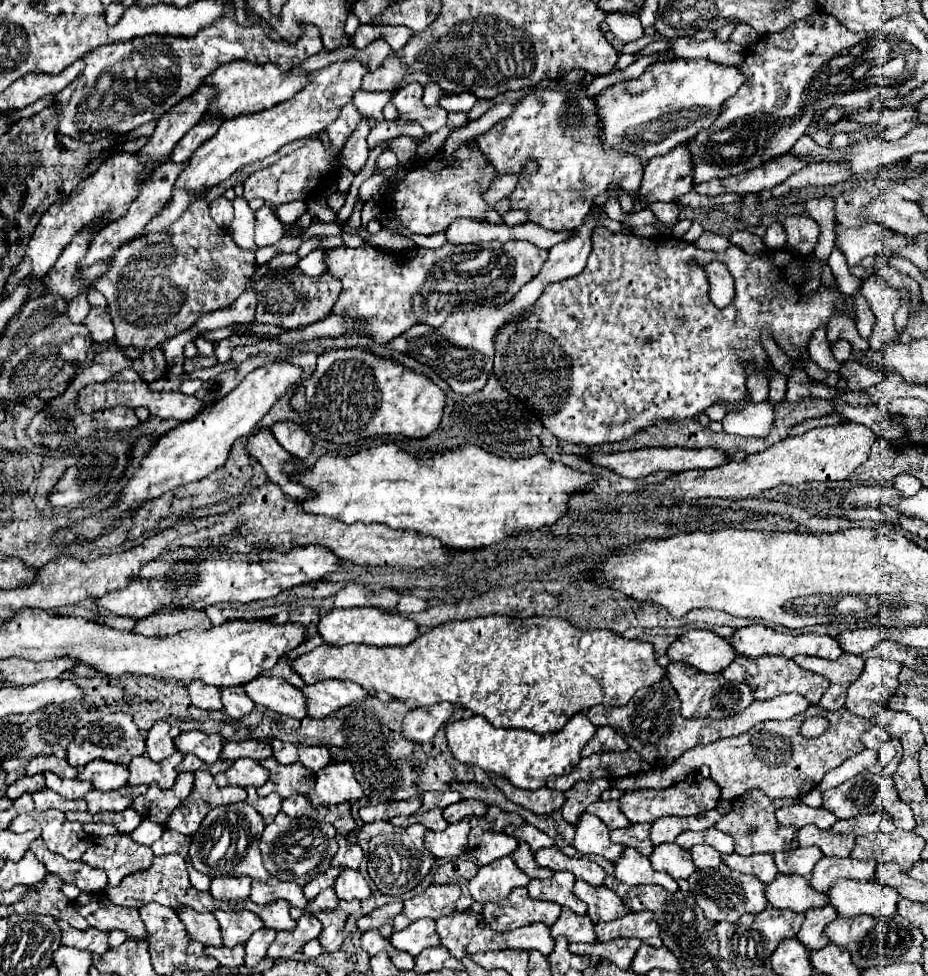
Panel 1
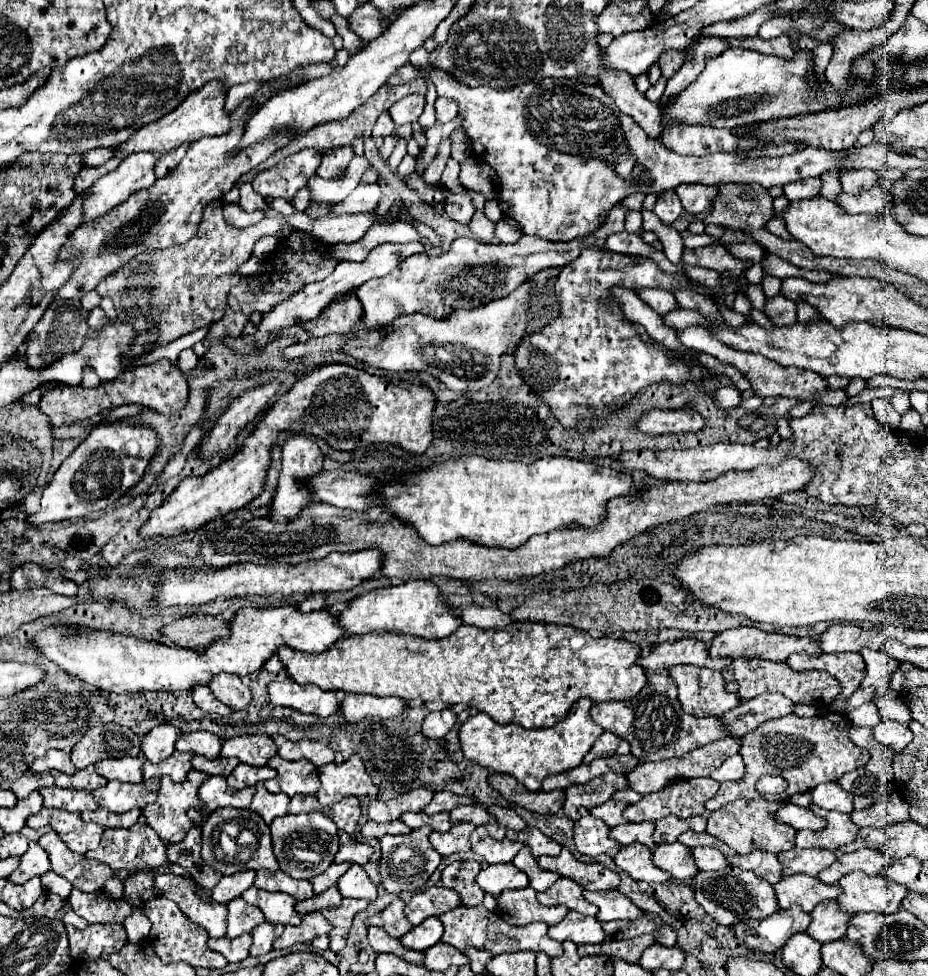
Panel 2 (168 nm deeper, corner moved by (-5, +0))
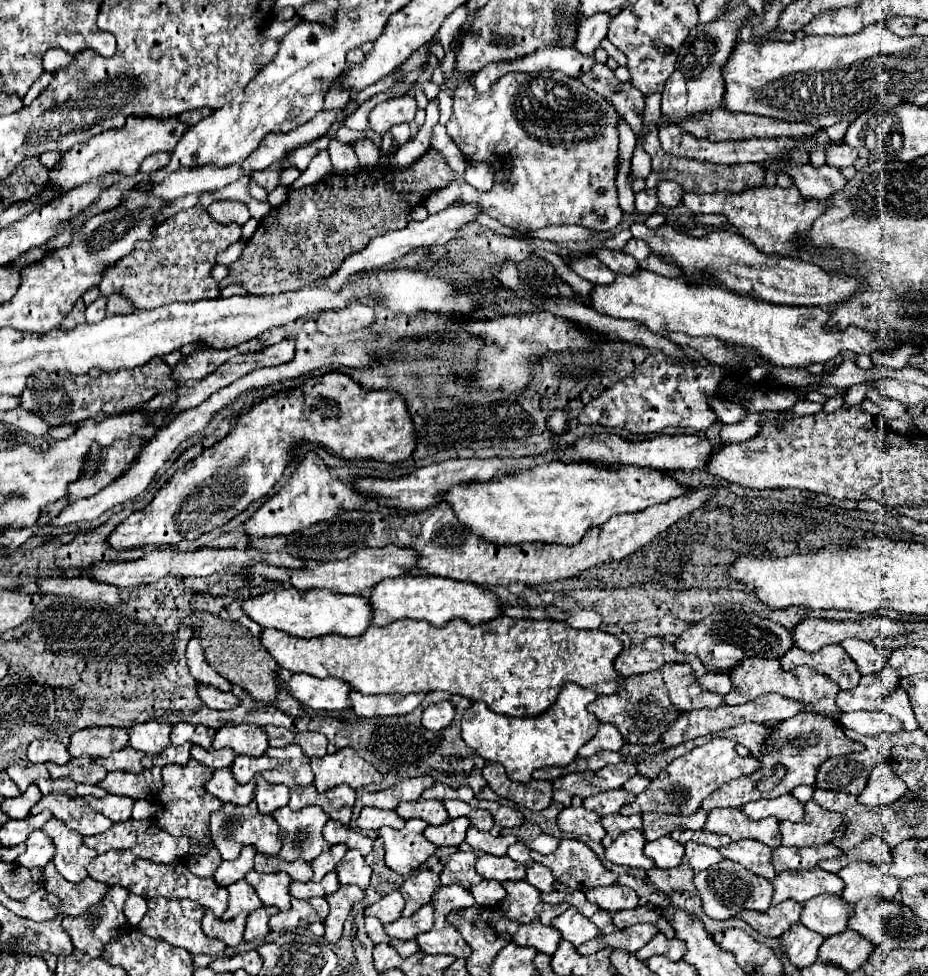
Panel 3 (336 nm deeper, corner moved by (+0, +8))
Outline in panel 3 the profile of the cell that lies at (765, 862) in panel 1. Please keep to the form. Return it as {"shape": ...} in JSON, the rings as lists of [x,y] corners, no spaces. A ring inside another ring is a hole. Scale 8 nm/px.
{"shape":[[[736,841],[736,843],[730,843],[728,847],[720,847],[718,849],[726,859],[732,859],[732,861],[738,861],[744,869],[748,869],[750,873],[754,875],[760,875],[764,879],[774,879],[776,877],[776,871],[770,863],[770,857],[772,857],[772,849],[760,841]]]}

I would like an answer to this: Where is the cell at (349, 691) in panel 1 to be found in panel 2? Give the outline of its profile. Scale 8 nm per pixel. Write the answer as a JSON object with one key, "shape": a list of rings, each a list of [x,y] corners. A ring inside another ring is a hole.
{"shape":[[[345,693],[339,713],[345,717],[345,721],[355,723],[365,717],[397,717],[405,709],[405,701],[397,697],[377,697],[367,693]]]}

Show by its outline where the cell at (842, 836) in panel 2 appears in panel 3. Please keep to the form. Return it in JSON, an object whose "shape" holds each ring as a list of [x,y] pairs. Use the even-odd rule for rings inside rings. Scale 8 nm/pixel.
{"shape":[[[812,799],[808,803],[804,803],[804,819],[802,821],[780,821],[778,829],[780,829],[780,837],[782,837],[782,845],[786,847],[812,847],[812,845],[820,845],[820,843],[830,843],[836,831],[836,825],[840,825],[840,815],[822,809],[820,805],[816,805]]]}

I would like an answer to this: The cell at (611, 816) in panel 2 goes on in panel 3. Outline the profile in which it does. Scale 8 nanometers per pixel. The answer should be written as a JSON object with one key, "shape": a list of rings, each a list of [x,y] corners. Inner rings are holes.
{"shape":[[[614,789],[614,791],[604,791],[604,793],[584,799],[584,807],[604,817],[610,813],[618,813],[620,807],[626,805],[628,801],[630,801],[630,793],[626,789]]]}

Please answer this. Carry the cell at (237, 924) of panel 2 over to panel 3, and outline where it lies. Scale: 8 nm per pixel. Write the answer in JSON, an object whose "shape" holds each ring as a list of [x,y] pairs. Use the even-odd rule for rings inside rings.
{"shape":[[[240,879],[234,885],[228,885],[228,893],[230,893],[228,909],[224,911],[222,919],[232,919],[232,917],[236,917],[242,911],[252,913],[252,909],[262,905],[262,901],[258,899],[256,891],[246,883],[246,879]]]}

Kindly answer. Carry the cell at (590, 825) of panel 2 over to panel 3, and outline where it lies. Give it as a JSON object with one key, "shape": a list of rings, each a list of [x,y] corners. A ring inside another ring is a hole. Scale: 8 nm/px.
{"shape":[[[572,797],[572,805],[558,813],[558,829],[576,837],[586,835],[592,841],[602,841],[602,837],[606,835],[604,827],[600,825],[600,817],[584,809],[580,797]]]}

